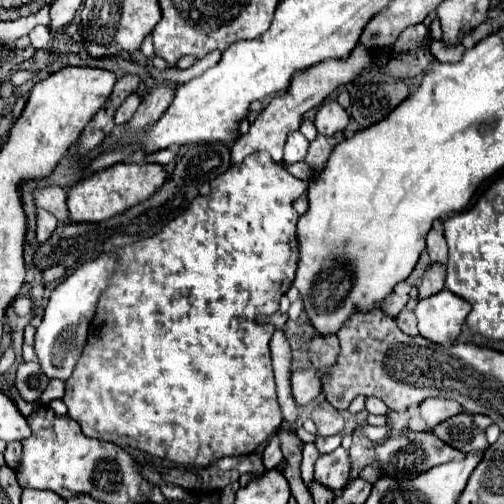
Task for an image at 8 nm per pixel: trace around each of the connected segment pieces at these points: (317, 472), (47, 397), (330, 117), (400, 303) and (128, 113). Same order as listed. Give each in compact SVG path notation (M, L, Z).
M344 448L330 454L322 454L314 466L314 478L326 484L330 490L342 490L350 476L350 458Z
M50 380L50 384L46 386L44 394L40 396L42 404L48 404L52 400L60 400L64 396L64 382L62 380Z
M328 100L326 104L322 104L314 118L318 134L324 134L324 136L342 132L348 126L348 122L350 122L348 112L336 100Z
M392 292L392 294L388 294L386 298L384 298L384 302L382 302L382 310L388 314L388 316L398 316L398 312L406 306L406 302L408 302L408 294L396 294L396 292Z
M130 94L130 96L116 108L114 122L116 122L116 124L124 124L124 122L128 122L128 120L132 118L132 114L136 112L138 104L140 104L140 96L138 96L138 94Z

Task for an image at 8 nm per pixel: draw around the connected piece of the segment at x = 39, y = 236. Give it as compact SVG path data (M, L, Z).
M36 208L36 240L38 240L38 242L46 240L46 236L48 236L50 232L54 232L56 226L58 226L58 220L56 220L52 214L48 214L46 210Z

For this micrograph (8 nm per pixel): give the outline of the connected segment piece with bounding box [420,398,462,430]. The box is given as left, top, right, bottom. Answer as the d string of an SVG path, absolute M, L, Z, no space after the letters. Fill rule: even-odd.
M424 400L420 404L420 416L422 420L428 424L428 428L432 430L436 424L440 424L442 420L460 414L462 410L458 408L458 404L454 404L454 400Z

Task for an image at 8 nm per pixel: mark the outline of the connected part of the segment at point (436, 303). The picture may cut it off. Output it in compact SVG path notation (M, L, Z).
M442 290L434 298L420 300L414 308L420 334L438 344L450 344L458 338L468 312L470 304L460 296L454 296L450 290Z

